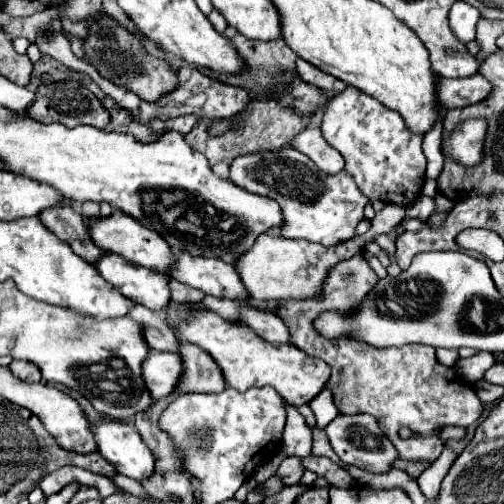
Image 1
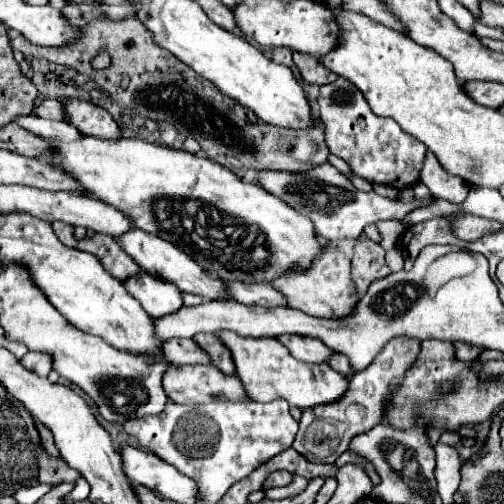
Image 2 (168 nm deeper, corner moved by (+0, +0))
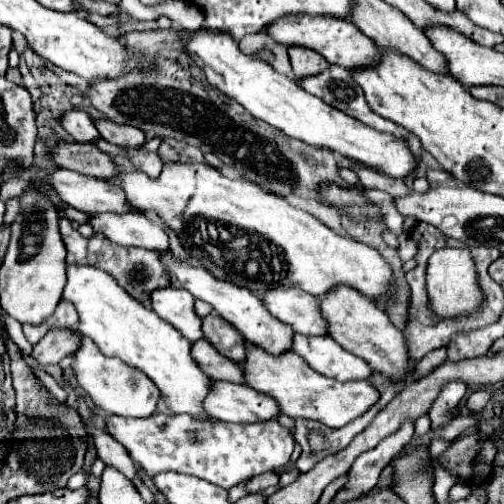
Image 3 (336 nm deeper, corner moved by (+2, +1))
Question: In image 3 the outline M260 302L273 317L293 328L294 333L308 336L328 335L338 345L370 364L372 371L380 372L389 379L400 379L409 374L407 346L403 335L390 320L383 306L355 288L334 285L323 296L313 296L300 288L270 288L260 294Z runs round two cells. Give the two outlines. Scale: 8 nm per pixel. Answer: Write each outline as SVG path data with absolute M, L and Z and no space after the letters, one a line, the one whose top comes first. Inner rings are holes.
M334 285L327 294L318 296L320 314L327 323L327 335L338 345L370 364L372 371L380 372L389 379L400 379L409 374L407 346L403 335L390 320L383 306L355 288Z
M270 288L260 294L260 302L273 317L308 336L327 335L327 323L320 314L319 302L300 288Z

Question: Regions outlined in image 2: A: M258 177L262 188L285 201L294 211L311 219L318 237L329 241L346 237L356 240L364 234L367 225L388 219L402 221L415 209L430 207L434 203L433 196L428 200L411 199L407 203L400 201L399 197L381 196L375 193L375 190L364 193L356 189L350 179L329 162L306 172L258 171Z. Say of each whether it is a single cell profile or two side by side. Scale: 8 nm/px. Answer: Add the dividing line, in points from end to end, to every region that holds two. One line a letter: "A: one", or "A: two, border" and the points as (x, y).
A: one

